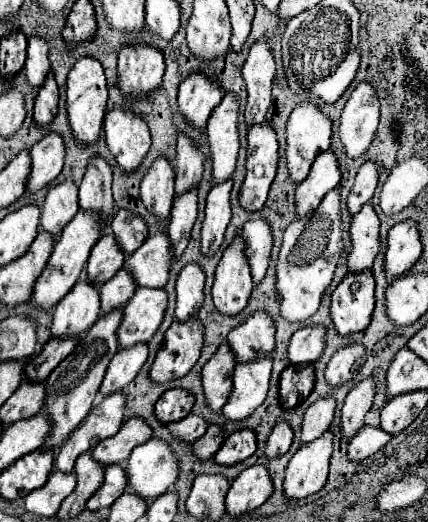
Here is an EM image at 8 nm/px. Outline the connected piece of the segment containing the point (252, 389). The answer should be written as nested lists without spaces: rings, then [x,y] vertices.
[[[272,357],[256,359],[250,363],[240,363],[234,369],[232,375],[232,393],[222,407],[222,415],[228,421],[242,421],[260,403],[264,403],[266,393],[268,393],[268,381],[270,381],[270,371],[272,371]]]

